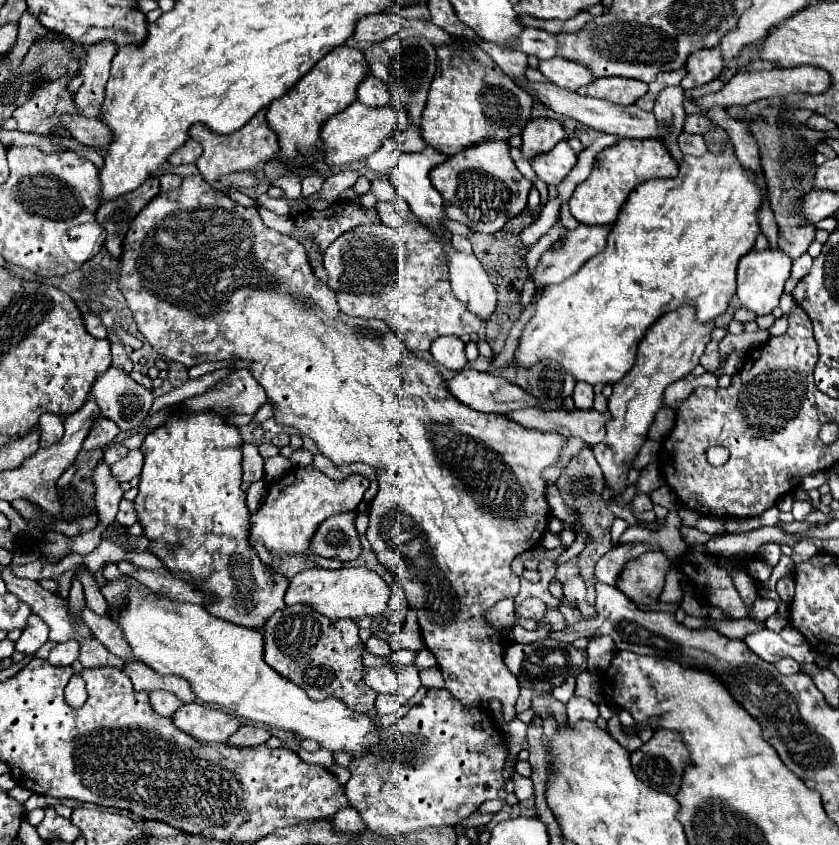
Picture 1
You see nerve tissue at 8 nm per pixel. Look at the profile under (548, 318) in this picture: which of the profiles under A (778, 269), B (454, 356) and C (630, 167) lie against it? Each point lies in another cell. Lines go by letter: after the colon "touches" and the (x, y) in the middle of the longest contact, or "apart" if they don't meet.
A: touches (736, 269)
B: apart
C: touches (642, 183)

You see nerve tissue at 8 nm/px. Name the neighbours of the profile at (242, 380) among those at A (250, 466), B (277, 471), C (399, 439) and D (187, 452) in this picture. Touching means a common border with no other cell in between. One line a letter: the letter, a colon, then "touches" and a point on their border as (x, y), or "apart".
A: apart
B: apart
C: touches (260, 384)
D: touches (209, 409)

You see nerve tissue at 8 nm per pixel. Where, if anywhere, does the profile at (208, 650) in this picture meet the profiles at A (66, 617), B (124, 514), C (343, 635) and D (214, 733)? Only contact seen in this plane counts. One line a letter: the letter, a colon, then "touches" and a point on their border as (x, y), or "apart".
A: apart
B: apart
C: touches (302, 688)
D: touches (223, 709)

